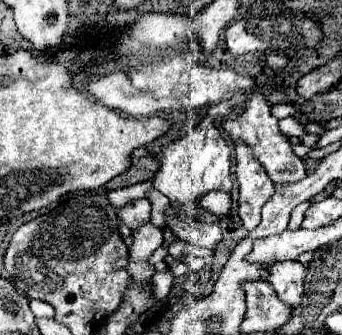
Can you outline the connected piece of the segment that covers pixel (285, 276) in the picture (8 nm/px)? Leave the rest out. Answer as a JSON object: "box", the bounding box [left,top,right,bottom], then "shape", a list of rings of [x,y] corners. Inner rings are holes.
{"box":[268,260,306,308],"shape":[[[294,260],[284,264],[272,264],[268,282],[274,286],[282,302],[296,308],[298,304],[302,304],[304,298],[304,276],[306,268]]]}

